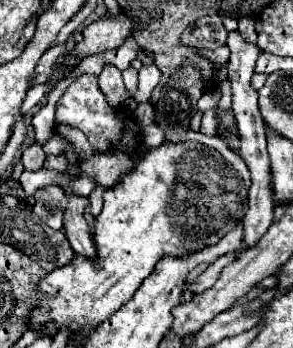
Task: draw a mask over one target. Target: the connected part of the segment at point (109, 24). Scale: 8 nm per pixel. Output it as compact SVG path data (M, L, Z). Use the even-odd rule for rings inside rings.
M124 16L124 18L104 18L96 20L84 30L82 42L76 44L74 52L64 60L66 66L74 66L78 58L90 56L90 54L100 54L110 48L118 48L134 30L134 22Z

